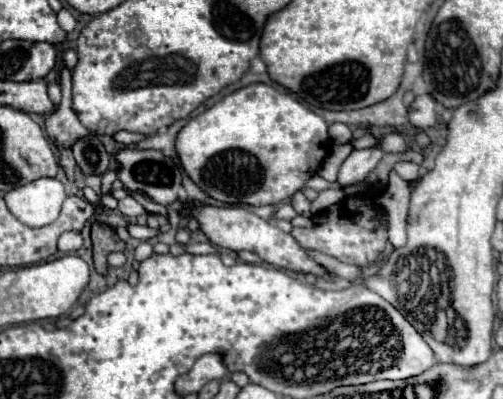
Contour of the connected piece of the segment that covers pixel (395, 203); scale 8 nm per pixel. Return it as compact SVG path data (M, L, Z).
M393 170L385 194L377 198L377 202L381 202L380 205L385 206L385 212L389 214L389 242L393 248L401 248L407 242L406 225L410 195L411 190L407 182Z

